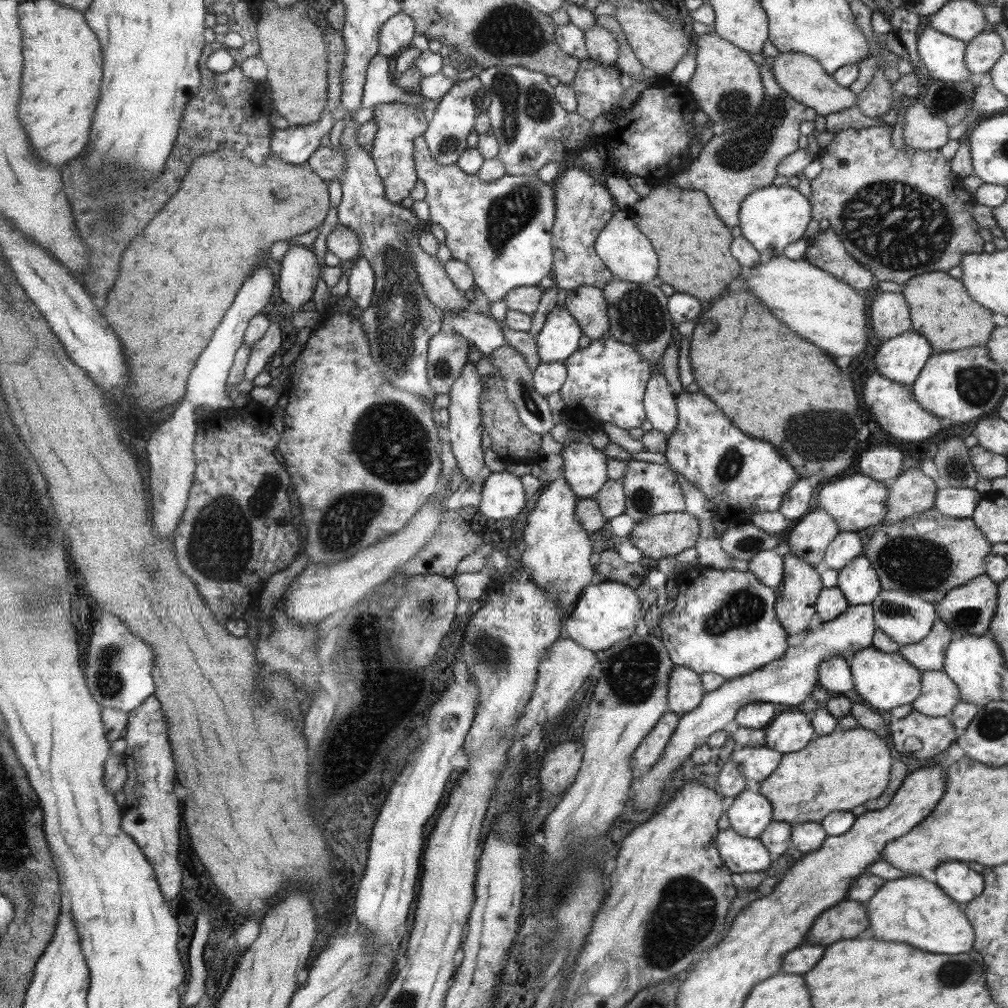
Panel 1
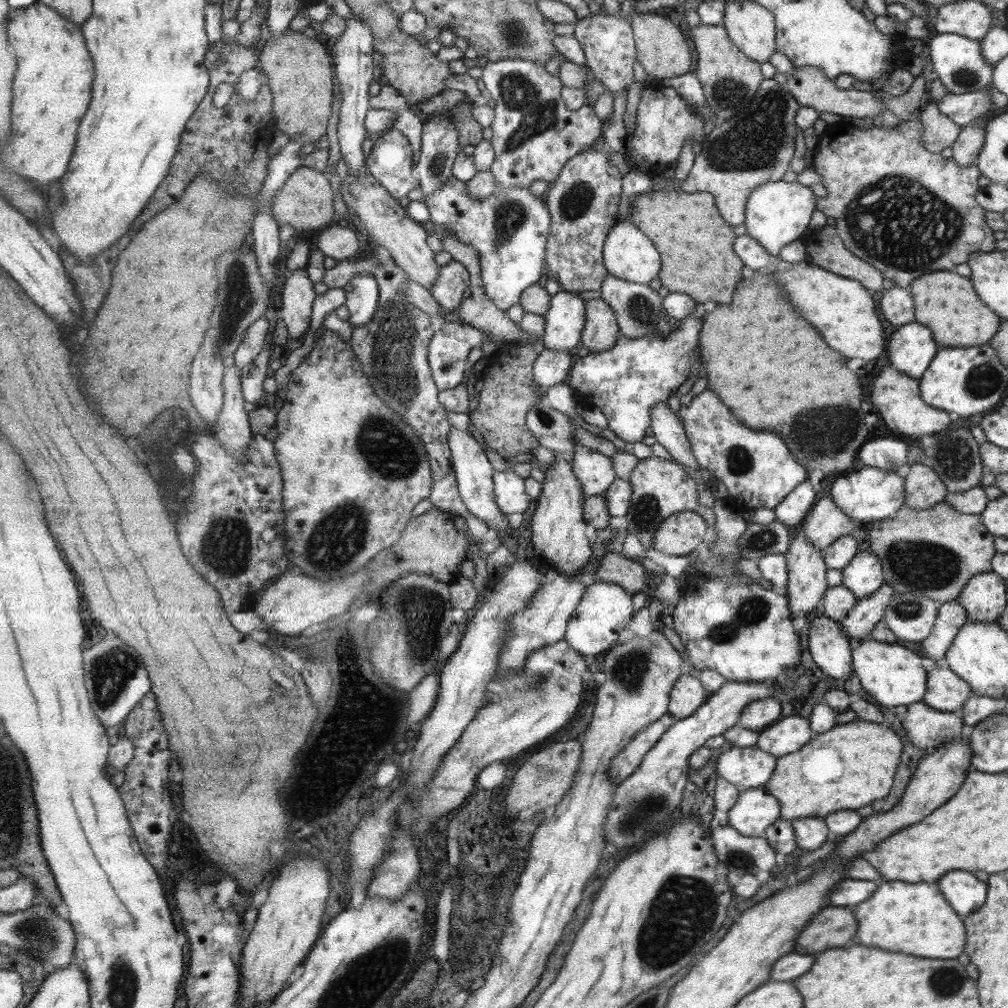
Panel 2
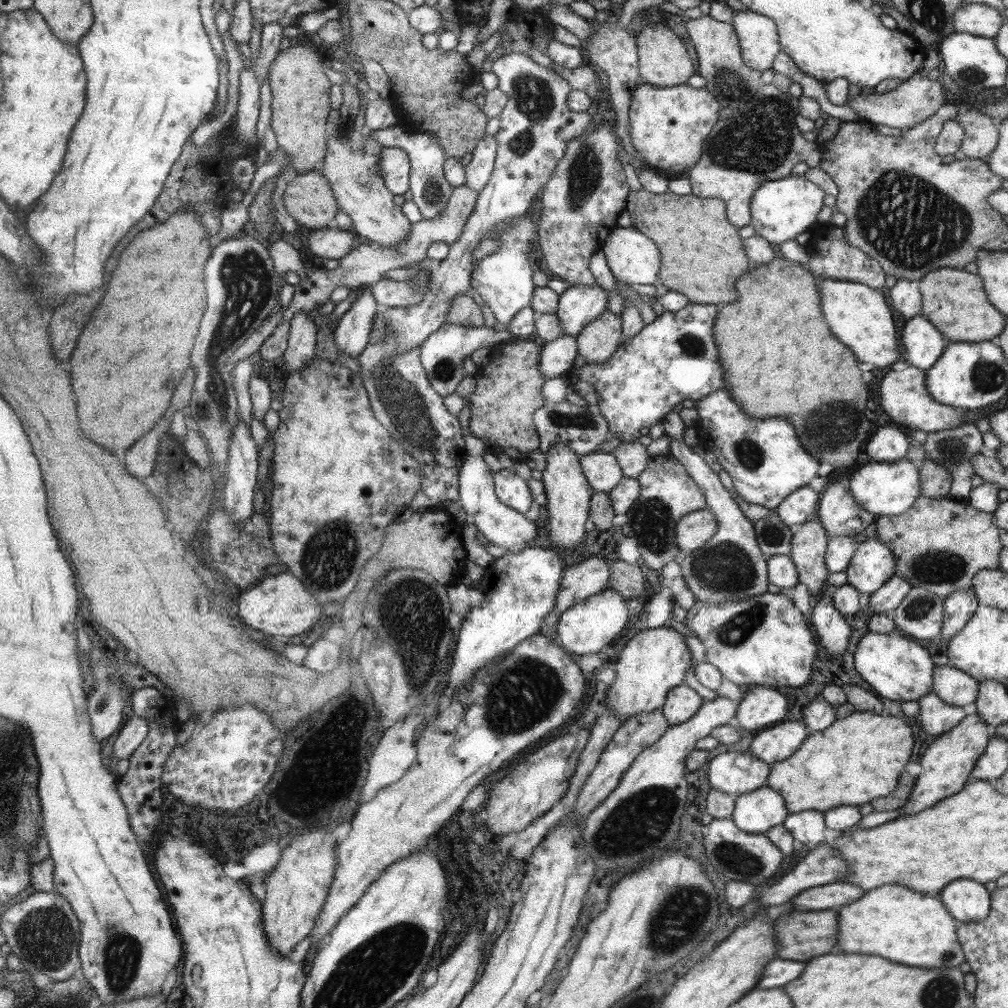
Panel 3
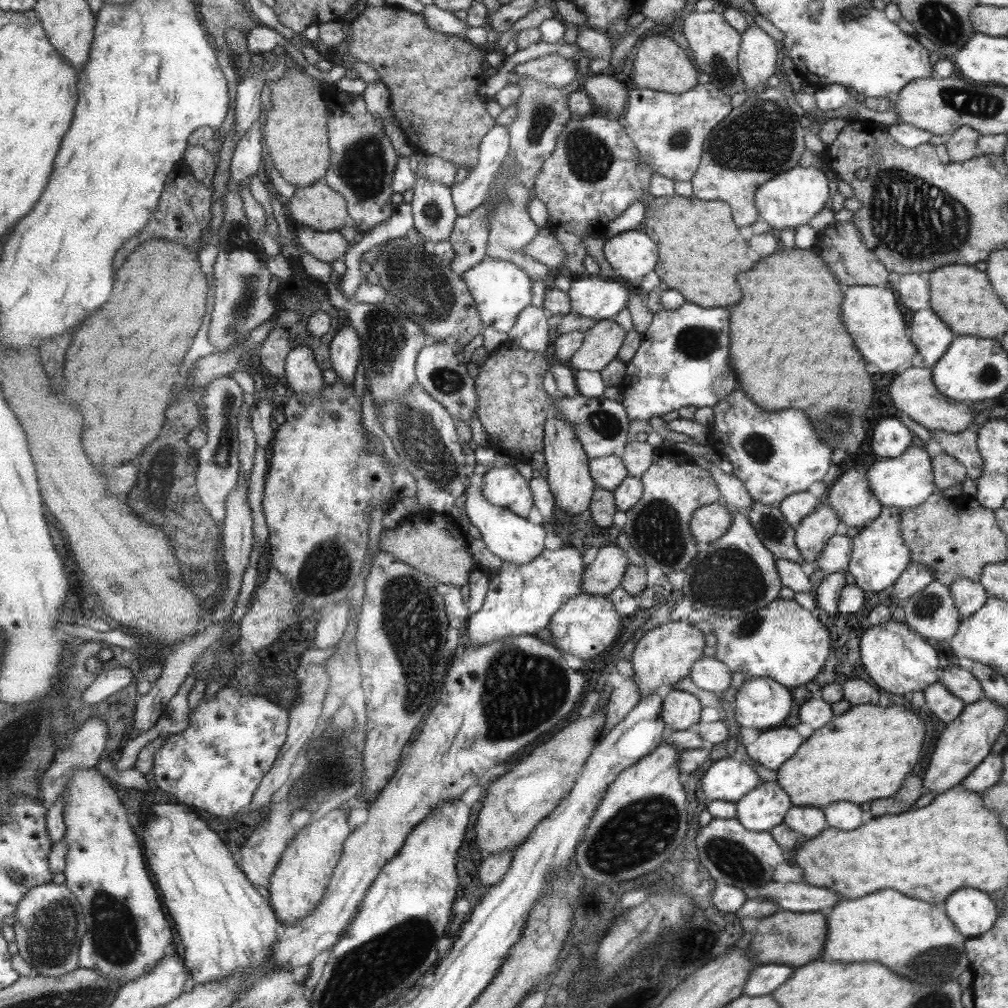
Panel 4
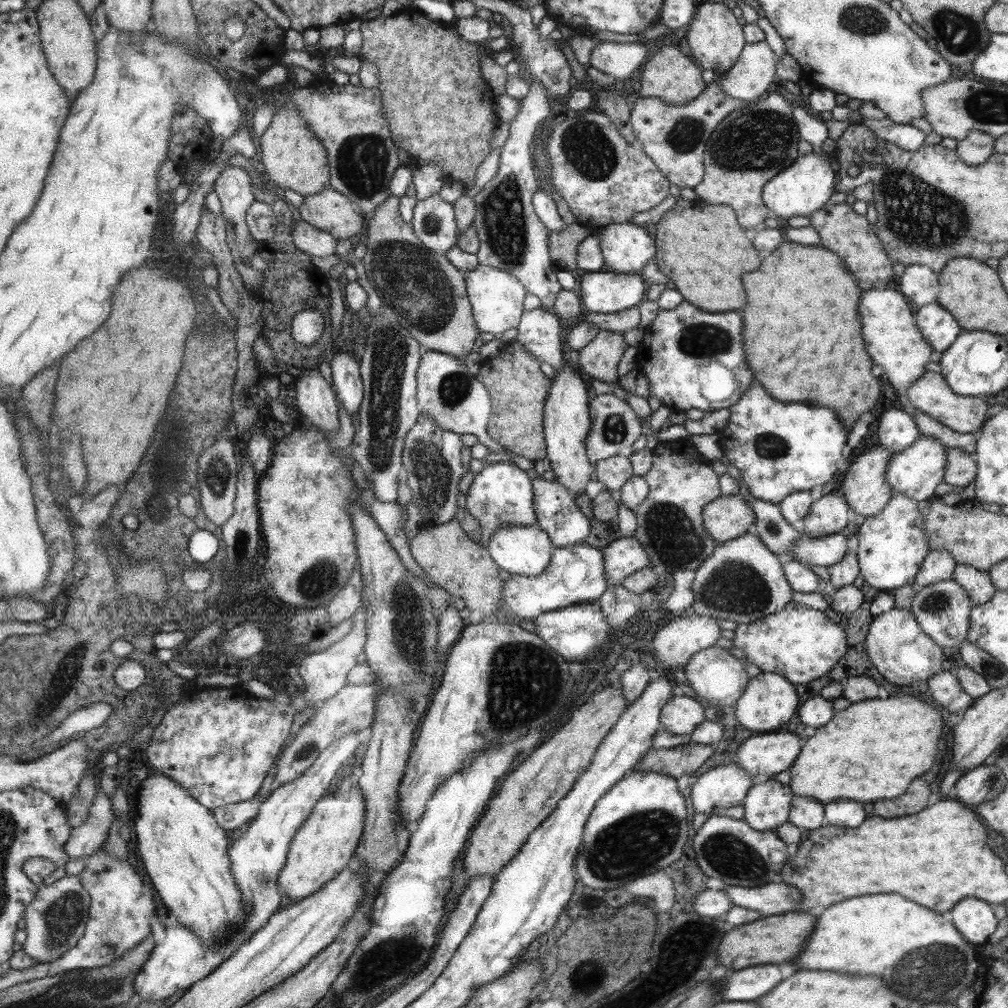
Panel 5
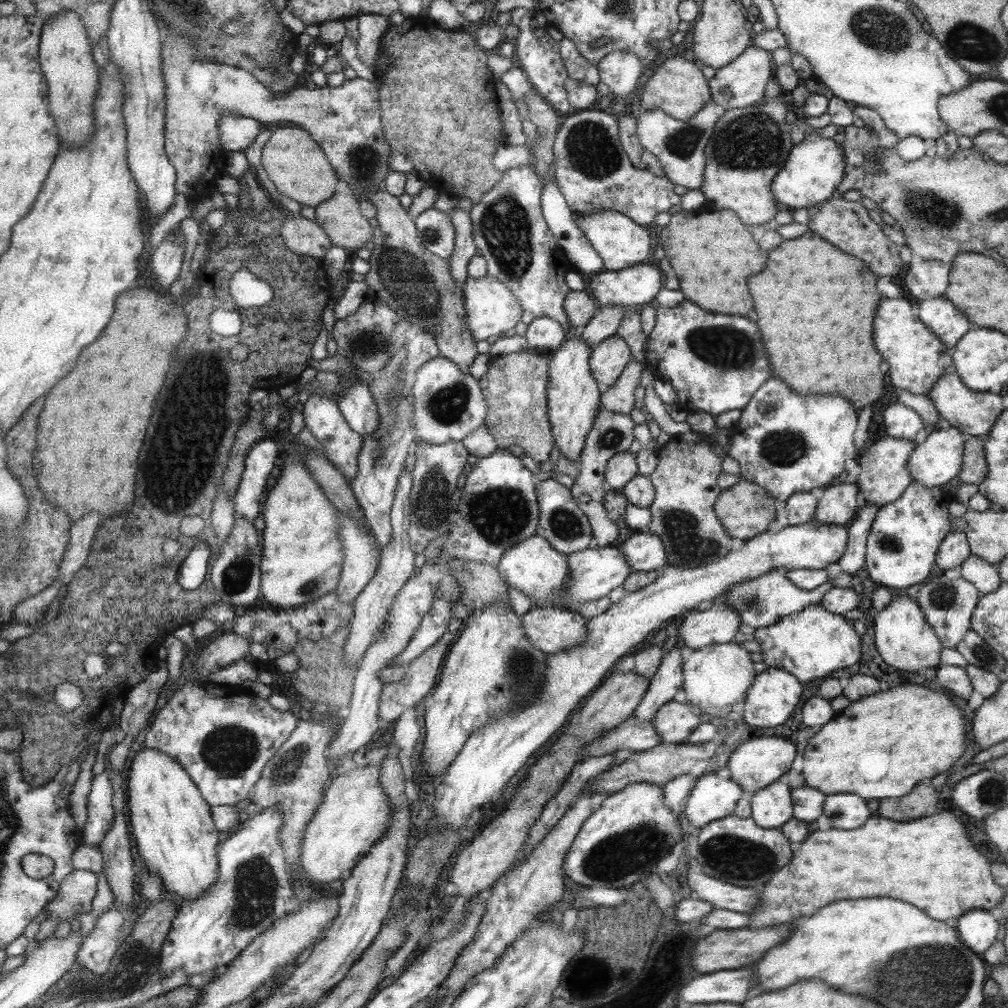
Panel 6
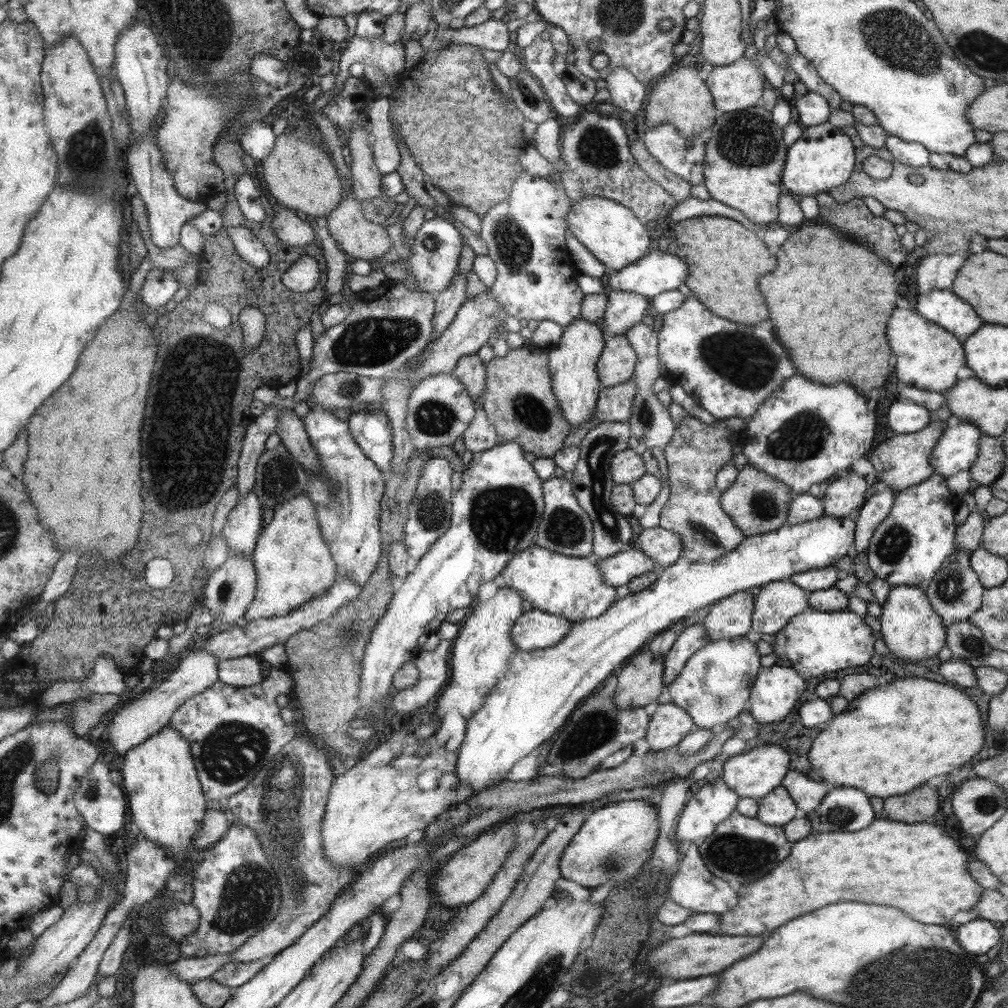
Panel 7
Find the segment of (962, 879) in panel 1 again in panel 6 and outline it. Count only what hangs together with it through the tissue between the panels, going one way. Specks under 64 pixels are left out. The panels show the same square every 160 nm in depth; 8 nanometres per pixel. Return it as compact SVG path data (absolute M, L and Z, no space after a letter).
M979 907L972 908L957 917L956 931L960 942L969 947L969 950L976 950L982 953L991 946L991 942L997 936L997 922L987 909Z

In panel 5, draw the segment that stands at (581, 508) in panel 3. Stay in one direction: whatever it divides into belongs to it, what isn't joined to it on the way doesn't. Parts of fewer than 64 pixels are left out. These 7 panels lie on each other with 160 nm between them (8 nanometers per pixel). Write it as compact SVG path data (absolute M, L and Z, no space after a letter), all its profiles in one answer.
M567 362L564 367L555 373L545 398L543 426L544 445L547 447L547 457L554 481L560 483L568 491L573 490L577 494L584 492L585 485L590 481L592 464L587 456L587 434L592 420L589 419L590 399L589 389L585 387L583 379L575 373L575 370Z

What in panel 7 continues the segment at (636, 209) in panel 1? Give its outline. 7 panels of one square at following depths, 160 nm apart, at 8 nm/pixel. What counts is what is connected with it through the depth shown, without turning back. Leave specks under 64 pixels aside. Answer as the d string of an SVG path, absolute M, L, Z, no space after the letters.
M700 216L680 220L671 228L676 255L686 264L685 286L691 296L713 314L733 322L754 325L767 320L765 302L757 290L760 276L775 269L775 255L757 240L755 232L745 229L734 219Z

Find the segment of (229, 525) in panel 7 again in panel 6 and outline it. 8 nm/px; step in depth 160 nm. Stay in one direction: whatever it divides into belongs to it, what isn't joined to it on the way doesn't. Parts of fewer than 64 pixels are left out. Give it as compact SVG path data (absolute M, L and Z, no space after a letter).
M264 437L247 452L240 481L232 494L234 498L234 522L246 518L249 524L261 512L266 494L266 480L269 471L275 467L277 447L271 439Z

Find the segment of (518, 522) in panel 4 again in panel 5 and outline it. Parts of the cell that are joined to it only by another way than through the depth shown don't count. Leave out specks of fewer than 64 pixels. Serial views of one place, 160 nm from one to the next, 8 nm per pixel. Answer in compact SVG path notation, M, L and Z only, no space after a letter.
M501 526L488 538L485 544L491 560L498 569L511 575L539 574L548 565L552 550L556 547L548 535L538 526Z

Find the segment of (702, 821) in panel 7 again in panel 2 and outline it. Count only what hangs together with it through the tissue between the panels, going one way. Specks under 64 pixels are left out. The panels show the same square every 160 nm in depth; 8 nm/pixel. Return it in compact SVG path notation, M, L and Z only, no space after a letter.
M731 746L717 757L716 774L733 783L739 790L762 788L771 778L776 759L756 746L743 748Z

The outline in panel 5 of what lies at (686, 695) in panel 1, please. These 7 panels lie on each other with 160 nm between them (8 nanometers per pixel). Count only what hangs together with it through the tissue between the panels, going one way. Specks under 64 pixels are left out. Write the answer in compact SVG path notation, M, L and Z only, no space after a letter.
M673 695L660 710L660 726L665 732L686 735L704 721L701 703L685 695Z

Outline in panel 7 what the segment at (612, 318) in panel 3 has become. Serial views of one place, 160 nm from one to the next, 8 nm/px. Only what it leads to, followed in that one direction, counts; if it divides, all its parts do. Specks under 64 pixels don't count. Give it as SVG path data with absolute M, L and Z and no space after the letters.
M624 335L608 337L604 349L596 360L596 373L601 388L607 388L632 378L636 353Z

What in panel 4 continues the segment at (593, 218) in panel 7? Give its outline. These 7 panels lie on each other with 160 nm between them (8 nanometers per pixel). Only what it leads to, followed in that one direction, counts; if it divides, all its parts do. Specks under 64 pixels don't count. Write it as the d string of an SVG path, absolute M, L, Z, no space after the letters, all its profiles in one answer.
M632 229L604 239L602 251L616 274L636 286L655 266L659 252L655 250L655 243L648 235Z

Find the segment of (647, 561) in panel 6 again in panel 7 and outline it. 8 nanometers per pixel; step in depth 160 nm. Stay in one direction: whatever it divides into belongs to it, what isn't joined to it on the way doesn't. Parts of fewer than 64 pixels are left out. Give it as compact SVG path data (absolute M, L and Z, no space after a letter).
M659 526L641 531L634 547L652 560L660 570L681 558L680 538Z

